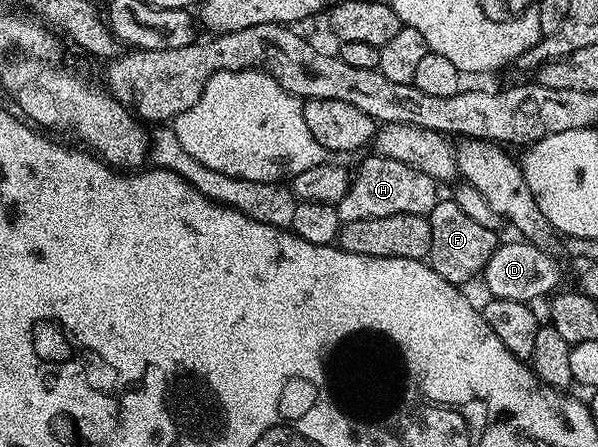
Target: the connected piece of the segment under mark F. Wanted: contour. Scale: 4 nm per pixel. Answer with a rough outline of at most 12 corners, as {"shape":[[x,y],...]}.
{"shape":[[440,198],[427,216],[429,266],[445,281],[478,280],[500,236]]}

